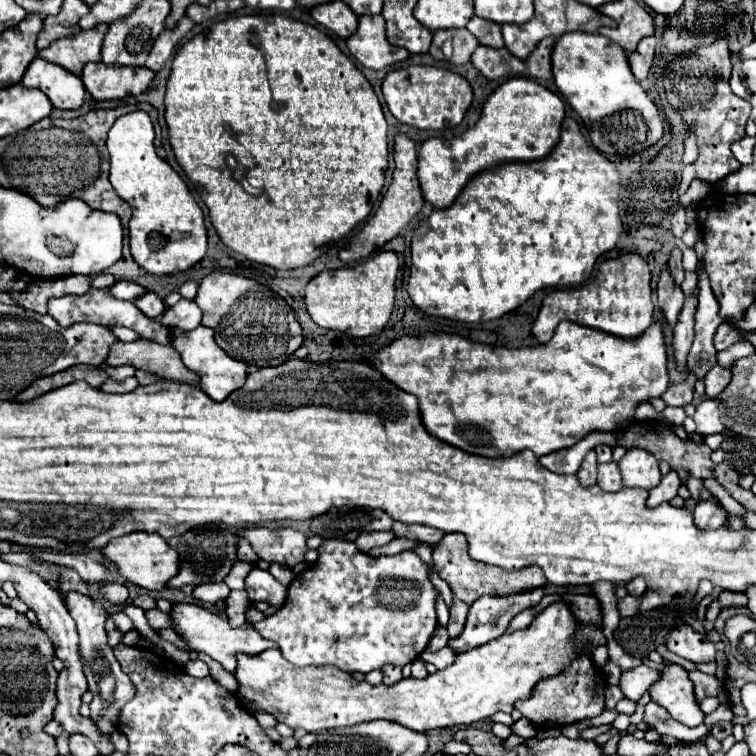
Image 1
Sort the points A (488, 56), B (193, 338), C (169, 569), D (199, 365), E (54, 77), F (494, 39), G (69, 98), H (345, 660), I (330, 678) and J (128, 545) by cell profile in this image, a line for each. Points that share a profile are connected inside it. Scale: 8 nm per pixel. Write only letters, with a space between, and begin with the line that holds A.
A
B D
C J
E G
F
H
I

